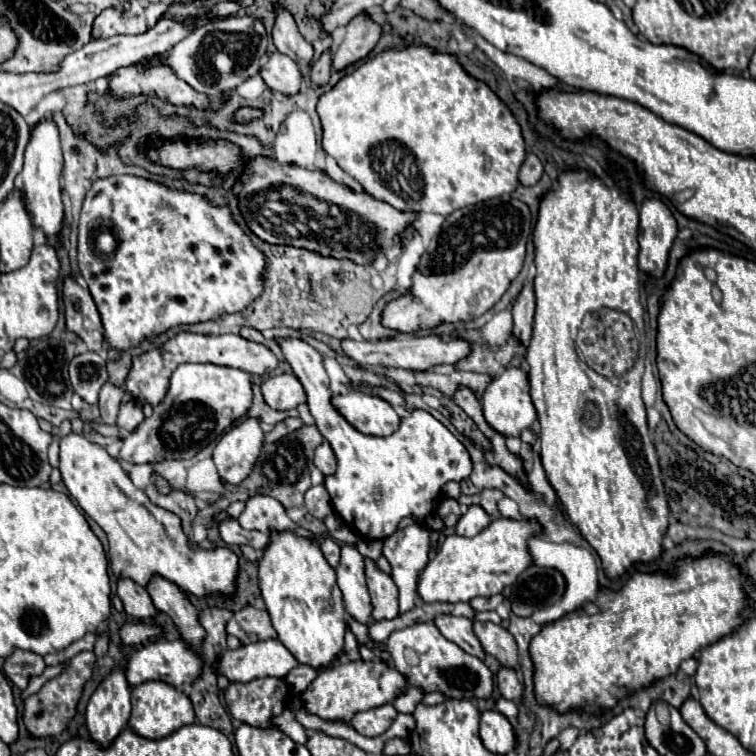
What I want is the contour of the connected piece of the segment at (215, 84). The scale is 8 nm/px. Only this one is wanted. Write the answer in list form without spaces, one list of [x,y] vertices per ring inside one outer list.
[[[231,16],[227,20],[197,28],[191,36],[167,52],[167,64],[177,72],[181,80],[211,98],[231,92],[247,78],[255,76],[259,72],[259,60],[265,52],[267,32],[261,20],[251,16]]]

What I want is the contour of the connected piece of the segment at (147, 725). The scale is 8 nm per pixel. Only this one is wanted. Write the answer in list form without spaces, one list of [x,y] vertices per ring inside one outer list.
[[[151,680],[151,682],[143,682],[141,686],[135,686],[131,692],[131,704],[133,704],[133,712],[129,720],[131,730],[151,740],[165,738],[177,728],[195,722],[191,700],[183,692],[179,692],[175,686],[169,686],[167,682],[161,682],[161,680]]]

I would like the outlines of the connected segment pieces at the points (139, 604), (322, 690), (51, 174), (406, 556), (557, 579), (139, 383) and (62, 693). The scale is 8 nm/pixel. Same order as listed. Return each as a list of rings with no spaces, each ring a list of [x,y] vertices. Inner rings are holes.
[[[117,578],[117,596],[121,598],[123,608],[131,618],[137,618],[137,620],[155,618],[157,610],[153,606],[147,590],[143,586],[137,586],[133,580]]]
[[[375,658],[369,662],[365,662],[365,660],[339,662],[333,668],[321,672],[313,680],[313,684],[303,692],[303,702],[311,714],[317,714],[325,720],[349,722],[351,716],[357,712],[393,702],[393,698],[397,698],[405,690],[405,686],[407,686],[405,676],[383,660]]]
[[[41,120],[31,128],[31,140],[25,148],[23,170],[15,178],[15,186],[25,192],[25,204],[33,216],[33,224],[37,228],[43,228],[45,236],[49,240],[55,240],[55,246],[59,246],[59,232],[63,226],[61,170],[63,170],[63,156],[59,144],[59,130],[53,120]]]
[[[413,524],[385,538],[383,556],[389,560],[393,580],[399,588],[399,610],[407,612],[415,606],[417,574],[427,566],[431,550],[431,530],[423,524]]]
[[[529,566],[513,584],[511,610],[515,616],[531,616],[537,610],[549,608],[565,594],[565,578],[559,570]]]
[[[179,332],[175,338],[171,338],[167,344],[163,344],[163,348],[155,348],[133,360],[133,368],[131,368],[127,382],[123,384],[123,390],[131,392],[133,400],[139,400],[139,404],[149,402],[151,406],[157,406],[167,394],[169,378],[171,378],[173,370],[185,362],[211,362],[211,364],[219,364],[219,366],[241,368],[249,374],[257,374],[257,376],[269,374],[279,366],[277,356],[267,346],[245,340],[241,336],[235,336],[235,334],[205,336],[205,334]]]
[[[81,652],[81,654],[73,656],[71,660],[67,660],[67,664],[65,664],[65,668],[63,668],[63,672],[59,676],[47,680],[37,694],[33,694],[33,696],[29,696],[25,700],[23,724],[25,724],[27,732],[33,738],[57,736],[57,734],[61,734],[69,726],[69,722],[75,716],[77,702],[79,702],[79,698],[83,694],[83,688],[91,680],[93,664],[95,664],[95,654],[93,652]]]

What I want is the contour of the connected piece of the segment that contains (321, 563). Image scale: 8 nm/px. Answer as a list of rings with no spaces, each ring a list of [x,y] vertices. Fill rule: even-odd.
[[[271,530],[265,552],[259,558],[259,588],[281,644],[299,664],[313,668],[333,664],[343,650],[347,622],[335,570],[321,554],[319,544],[295,532]]]

